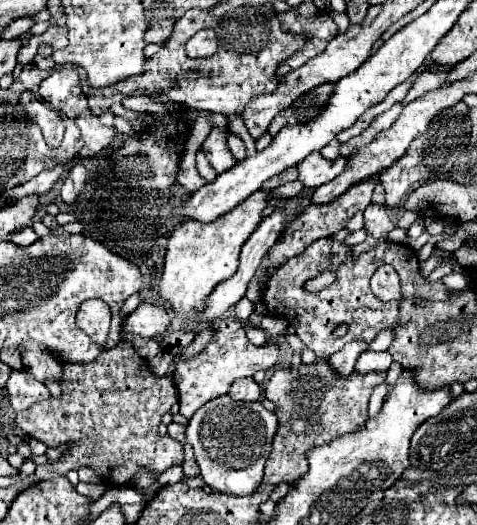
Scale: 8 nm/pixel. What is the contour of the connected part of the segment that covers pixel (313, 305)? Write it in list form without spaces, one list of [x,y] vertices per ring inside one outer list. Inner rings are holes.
[[[319,238],[317,242],[311,242],[309,248],[303,250],[303,254],[289,258],[283,266],[273,270],[271,278],[267,280],[265,292],[263,292],[263,302],[265,304],[269,302],[267,306],[285,306],[287,308],[287,312],[281,316],[287,318],[297,328],[295,330],[297,336],[307,344],[307,348],[311,348],[321,358],[327,358],[333,352],[341,350],[347,342],[355,342],[355,340],[373,342],[381,330],[393,330],[399,326],[399,322],[401,322],[399,306],[401,304],[399,302],[381,302],[379,298],[373,296],[373,292],[369,288],[369,280],[371,280],[375,268],[379,268],[381,264],[391,264],[399,272],[403,296],[421,298],[421,304],[445,300],[449,296],[449,290],[441,280],[429,282],[419,274],[417,256],[407,244],[395,244],[395,242],[387,240],[359,256],[353,256],[349,250],[351,250],[351,246],[347,246],[339,240]],[[325,270],[331,270],[337,274],[335,282],[321,292],[306,291],[305,282],[319,276]],[[341,322],[349,326],[349,332],[343,338],[335,340],[335,338],[331,338],[331,328]]]

